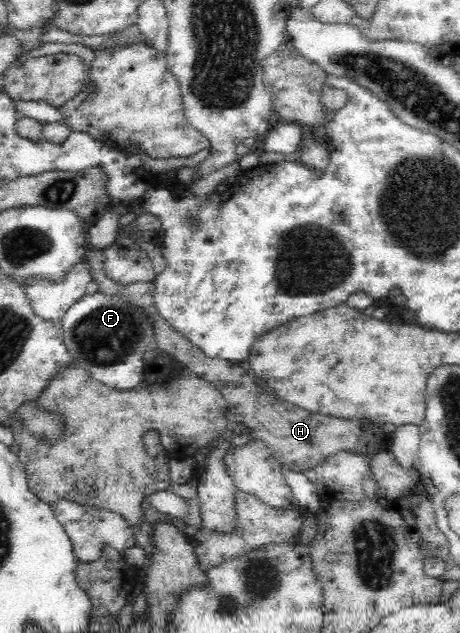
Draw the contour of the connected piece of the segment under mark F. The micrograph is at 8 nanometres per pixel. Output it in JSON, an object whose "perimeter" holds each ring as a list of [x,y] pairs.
{"perimeter":[[[85,293],[59,319],[63,343],[72,365],[86,370],[93,379],[118,390],[131,389],[149,375],[143,355],[156,347],[154,323],[140,307],[129,303],[120,293]]]}

